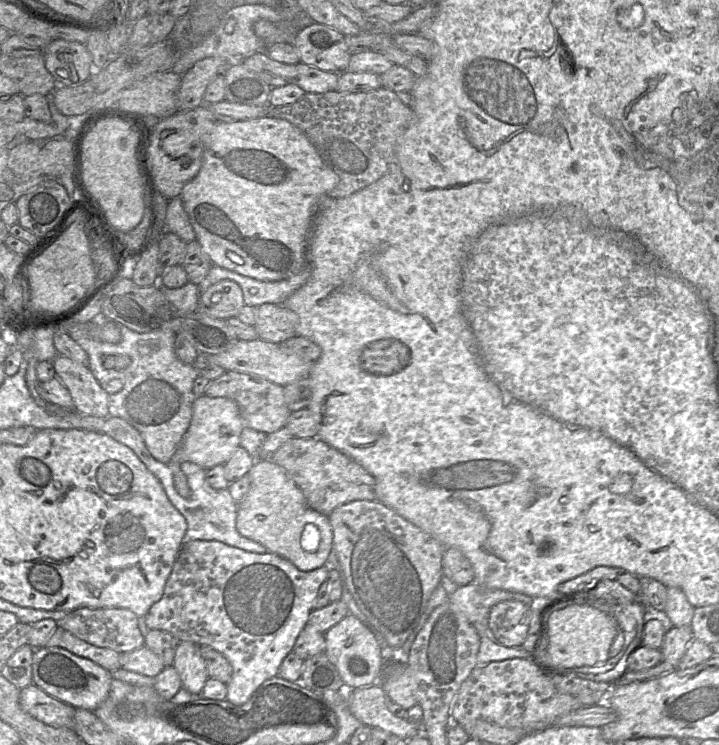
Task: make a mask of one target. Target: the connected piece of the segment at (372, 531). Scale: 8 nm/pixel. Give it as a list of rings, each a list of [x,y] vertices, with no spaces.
[[[353,500],[351,502],[348,502],[348,503],[345,503],[345,504],[342,504],[340,506],[336,507],[329,514],[328,518],[329,518],[329,521],[330,521],[330,524],[331,524],[331,527],[332,527],[332,532],[333,532],[333,548],[332,549],[334,549],[334,551],[336,553],[336,556],[337,556],[337,559],[338,559],[339,564],[340,564],[340,572],[341,572],[341,575],[342,575],[342,588],[343,588],[343,581],[344,581],[347,588],[348,588],[348,590],[349,590],[349,592],[351,593],[351,595],[354,598],[355,602],[357,603],[358,607],[360,608],[361,612],[364,614],[367,624],[371,627],[371,629],[375,629],[377,632],[379,632],[384,637],[387,646],[389,648],[400,648],[406,642],[406,640],[411,635],[411,633],[419,625],[420,619],[421,619],[422,615],[424,614],[424,612],[426,610],[429,599],[431,598],[431,596],[434,593],[434,591],[436,590],[436,588],[440,585],[441,578],[442,578],[442,575],[443,575],[442,555],[443,555],[445,547],[439,541],[437,541],[434,537],[432,537],[430,534],[423,531],[422,529],[417,527],[416,525],[414,525],[410,521],[406,520],[405,518],[403,518],[402,516],[400,516],[395,511],[388,508],[387,506],[385,506],[384,504],[382,504],[378,500]]]

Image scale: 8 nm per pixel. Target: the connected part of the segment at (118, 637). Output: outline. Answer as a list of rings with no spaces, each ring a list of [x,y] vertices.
[[[78,608],[69,611],[63,619],[56,622],[58,627],[94,646],[109,648],[119,653],[144,646],[144,636],[138,628],[138,617],[126,608]]]

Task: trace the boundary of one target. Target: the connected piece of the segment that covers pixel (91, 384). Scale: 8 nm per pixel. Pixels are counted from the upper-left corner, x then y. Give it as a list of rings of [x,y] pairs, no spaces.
[[[60,355],[52,360],[52,364],[56,378],[69,390],[76,411],[98,418],[109,416],[109,395],[88,367]]]

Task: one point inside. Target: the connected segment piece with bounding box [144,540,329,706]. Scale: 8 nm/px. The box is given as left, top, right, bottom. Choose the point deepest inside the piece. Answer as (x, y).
(250, 607)

